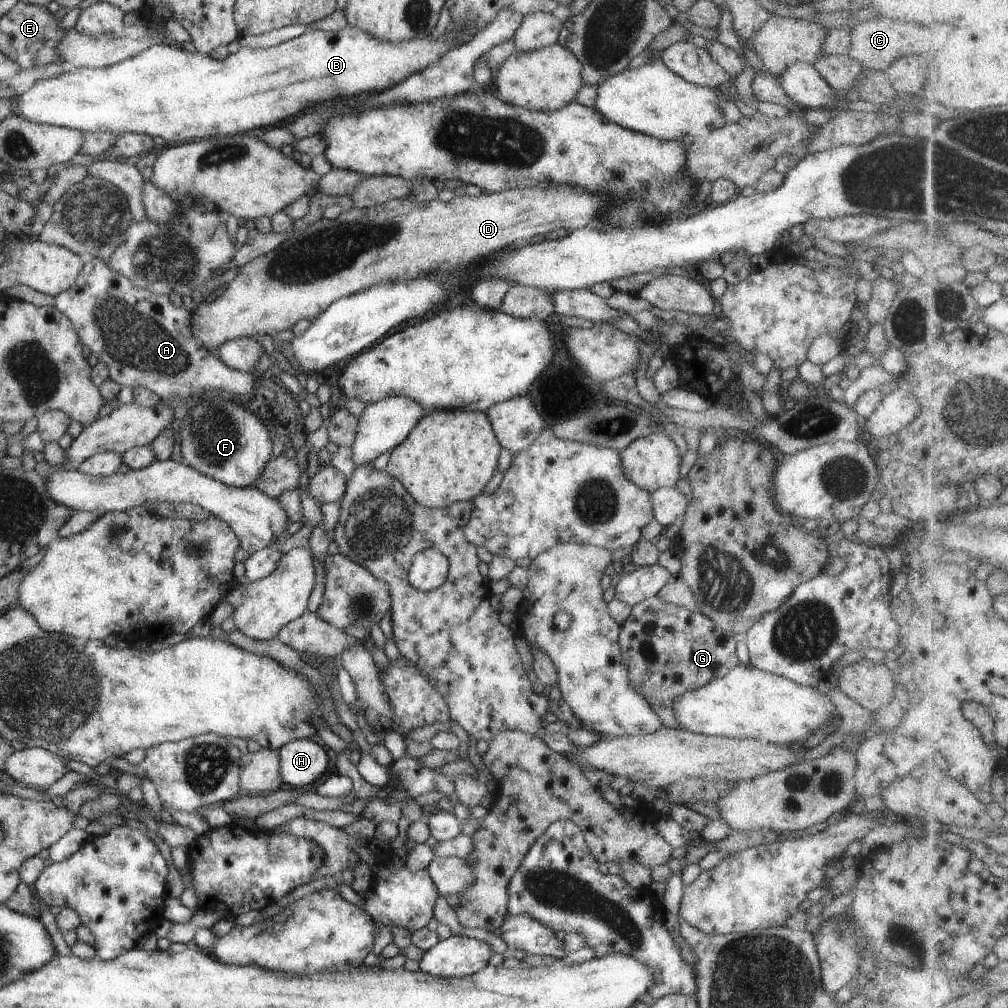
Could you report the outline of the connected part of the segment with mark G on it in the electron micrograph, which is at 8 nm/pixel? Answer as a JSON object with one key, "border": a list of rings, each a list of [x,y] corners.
{"border":[[[652,596],[630,608],[629,616],[620,624],[618,643],[629,684],[651,708],[663,704],[671,709],[675,696],[701,688],[738,665],[735,657],[737,641],[733,635],[722,631],[699,611],[689,612],[687,608],[667,604]]]}

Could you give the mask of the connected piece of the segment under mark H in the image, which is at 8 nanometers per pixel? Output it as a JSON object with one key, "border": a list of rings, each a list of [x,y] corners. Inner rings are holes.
{"border":[[[312,738],[289,740],[277,749],[279,752],[279,778],[287,788],[311,784],[327,768],[327,754],[320,741]]]}

